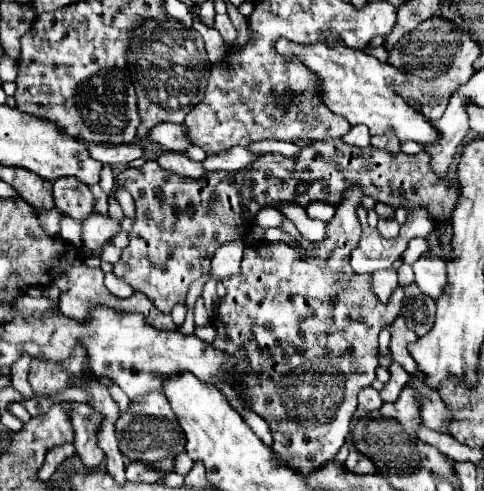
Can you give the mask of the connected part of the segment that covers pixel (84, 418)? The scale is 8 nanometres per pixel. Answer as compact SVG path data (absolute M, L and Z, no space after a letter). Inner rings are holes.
M75 403L71 411L75 427L75 453L81 457L83 465L97 467L103 463L103 451L97 445L97 433L103 423L103 415L87 403Z

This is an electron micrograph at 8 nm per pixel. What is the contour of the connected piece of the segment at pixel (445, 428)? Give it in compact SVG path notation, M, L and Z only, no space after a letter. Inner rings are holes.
M425 391L425 403L421 405L421 417L423 417L425 427L439 431L439 433L449 433L449 425L453 421L451 409L437 391Z

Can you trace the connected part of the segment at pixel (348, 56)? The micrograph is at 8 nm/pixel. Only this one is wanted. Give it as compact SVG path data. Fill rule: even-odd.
M277 39L277 51L287 57L297 55L299 59L303 59L303 63L321 79L319 83L323 103L333 113L343 115L351 125L363 123L367 125L371 135L385 135L385 131L391 129L401 143L417 141L421 145L427 145L439 137L439 131L427 121L427 117L413 109L401 95L397 95L395 85L405 81L405 73L397 71L393 65L381 63L375 57L365 55L363 51L353 51L343 43L327 47L323 39L315 45L297 45L287 39ZM387 81L391 81L393 85L389 85Z

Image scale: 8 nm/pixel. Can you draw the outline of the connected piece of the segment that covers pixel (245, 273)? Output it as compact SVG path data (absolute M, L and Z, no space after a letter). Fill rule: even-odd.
M351 185L337 205L335 217L327 223L325 239L315 243L315 251L331 251L327 259L311 255L299 259L293 247L271 241L259 243L257 249L245 249L241 273L223 281L227 295L221 299L213 319L213 327L217 331L213 345L219 351L225 351L233 363L241 363L241 371L249 371L249 379L245 383L249 383L249 399L253 399L251 409L269 423L273 451L279 455L279 459L301 475L311 475L325 463L333 461L345 443L351 431L351 417L357 409L357 393L361 387L367 387L375 381L375 369L379 365L379 331L401 311L403 287L397 287L391 299L381 303L369 289L369 275L357 275L349 271L349 255L361 239L361 223L357 219L361 197L361 187ZM235 329L243 329L243 335L235 335Z

